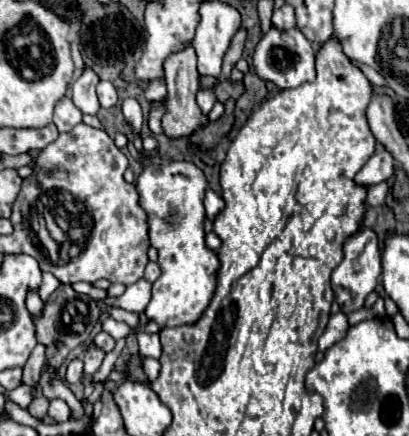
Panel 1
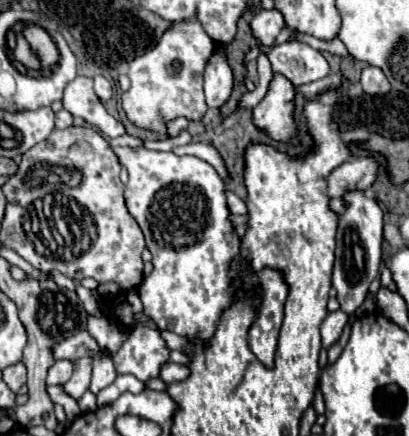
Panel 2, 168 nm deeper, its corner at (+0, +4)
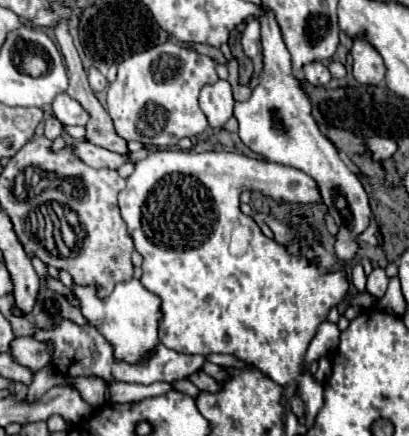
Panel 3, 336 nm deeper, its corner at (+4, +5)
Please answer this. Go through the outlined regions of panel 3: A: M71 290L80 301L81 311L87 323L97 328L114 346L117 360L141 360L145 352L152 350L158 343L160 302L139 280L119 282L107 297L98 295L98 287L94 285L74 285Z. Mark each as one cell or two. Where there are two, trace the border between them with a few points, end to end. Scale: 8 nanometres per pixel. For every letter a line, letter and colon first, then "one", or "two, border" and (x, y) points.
A: one

